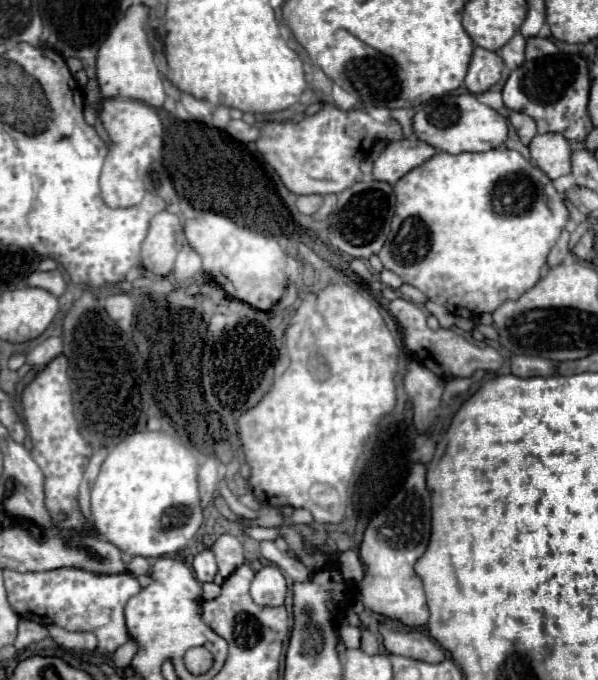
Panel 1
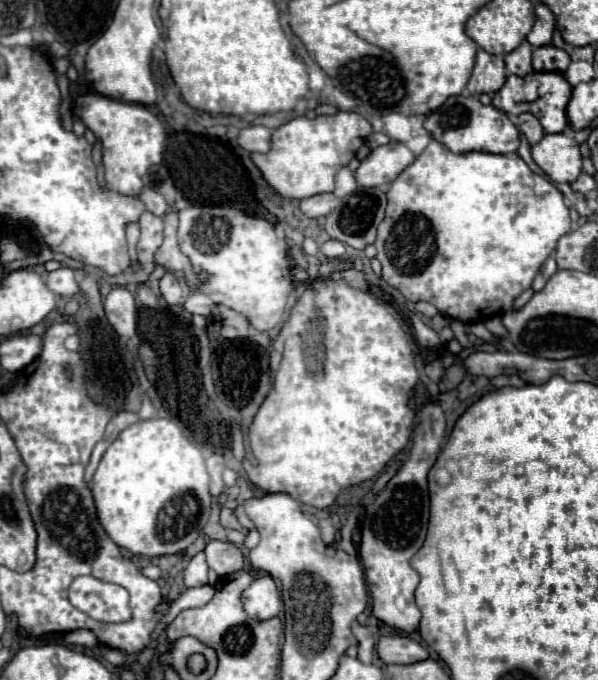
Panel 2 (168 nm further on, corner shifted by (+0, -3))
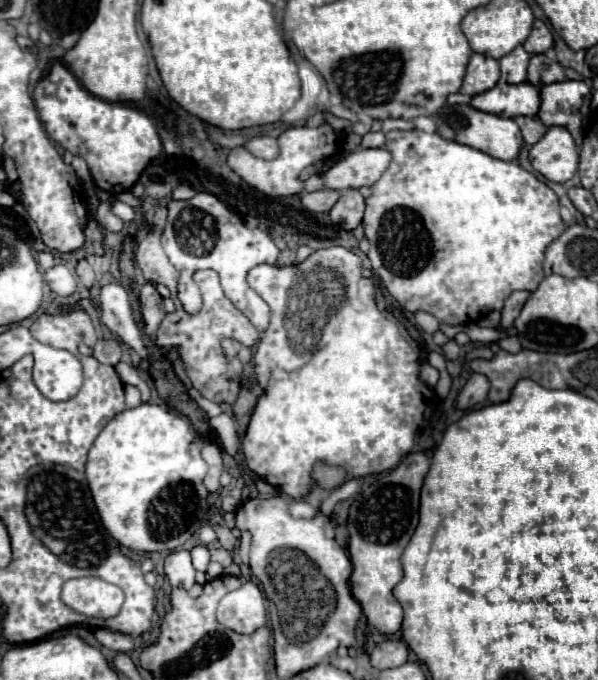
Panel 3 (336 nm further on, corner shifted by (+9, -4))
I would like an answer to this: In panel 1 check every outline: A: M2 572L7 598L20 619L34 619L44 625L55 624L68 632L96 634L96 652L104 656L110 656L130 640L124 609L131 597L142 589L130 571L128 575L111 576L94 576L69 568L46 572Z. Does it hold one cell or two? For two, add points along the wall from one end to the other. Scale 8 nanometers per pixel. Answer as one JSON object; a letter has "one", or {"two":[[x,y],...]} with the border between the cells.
{"A":"one"}

